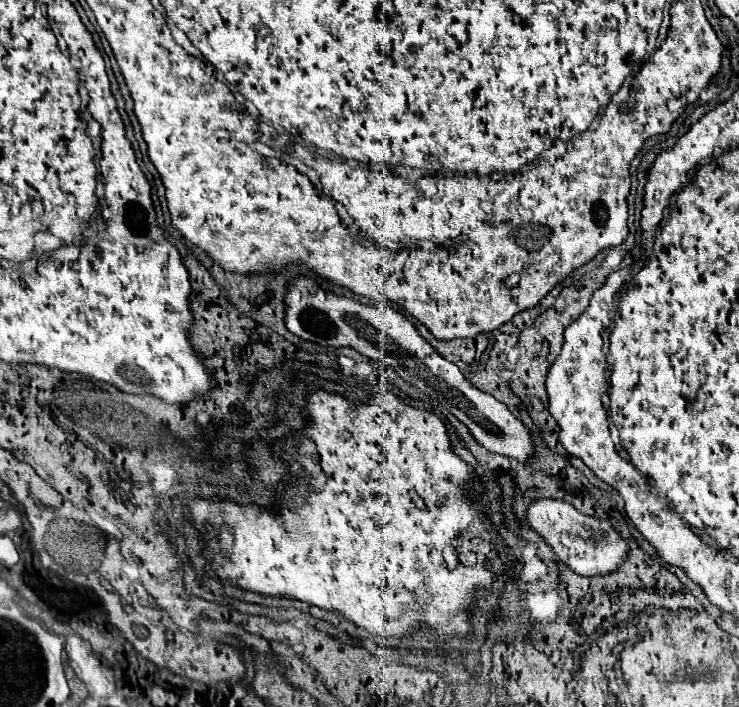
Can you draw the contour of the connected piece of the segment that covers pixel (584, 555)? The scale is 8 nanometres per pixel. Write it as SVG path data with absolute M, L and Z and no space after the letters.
M539 499L527 509L529 525L545 537L553 547L559 561L579 575L605 575L621 567L625 557L629 557L627 541L613 529L609 519L597 519L577 511L571 503L559 499Z

